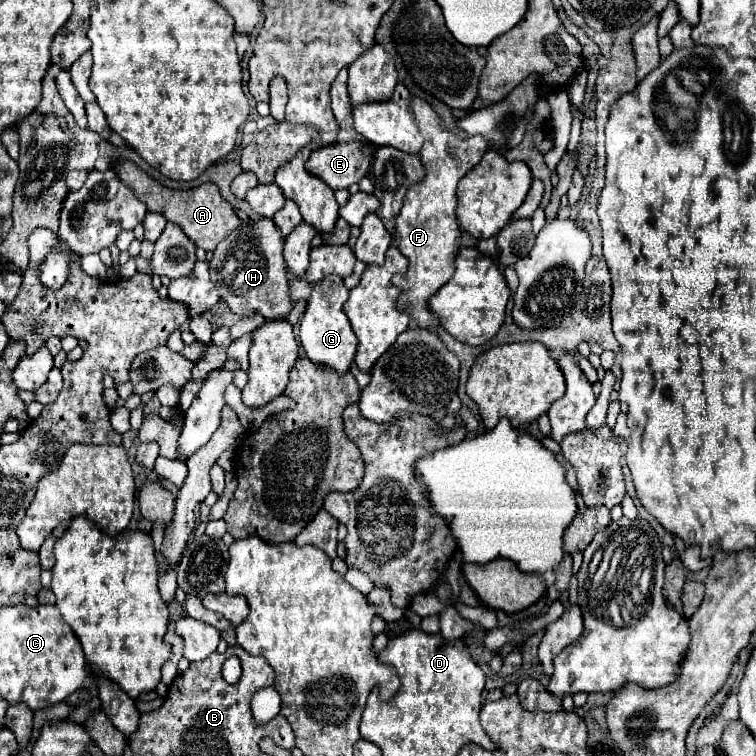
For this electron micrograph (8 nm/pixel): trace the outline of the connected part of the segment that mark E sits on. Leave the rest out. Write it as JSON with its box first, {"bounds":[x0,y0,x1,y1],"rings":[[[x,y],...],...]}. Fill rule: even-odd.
{"bounds":[308,142,374,190],"rings":[[[344,142],[328,144],[314,150],[308,158],[308,172],[322,178],[332,190],[348,188],[368,174],[374,158],[374,146],[368,142]]]}

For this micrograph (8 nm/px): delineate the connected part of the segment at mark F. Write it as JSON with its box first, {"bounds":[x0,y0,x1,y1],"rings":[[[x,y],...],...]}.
{"bounds":[392,96,488,332],"rings":[[[412,96],[412,112],[424,136],[424,146],[418,156],[426,174],[420,184],[416,182],[408,188],[404,206],[396,216],[396,244],[410,264],[406,274],[396,274],[392,278],[392,284],[400,290],[400,298],[396,300],[398,310],[408,314],[416,328],[438,332],[438,328],[442,328],[442,322],[430,310],[428,302],[432,294],[438,292],[440,286],[444,286],[456,270],[456,256],[462,240],[456,220],[456,186],[458,180],[482,160],[484,152],[488,150],[488,140],[484,136],[468,136],[464,140],[458,138],[444,126],[444,120],[434,112],[434,108],[418,96]]]}

